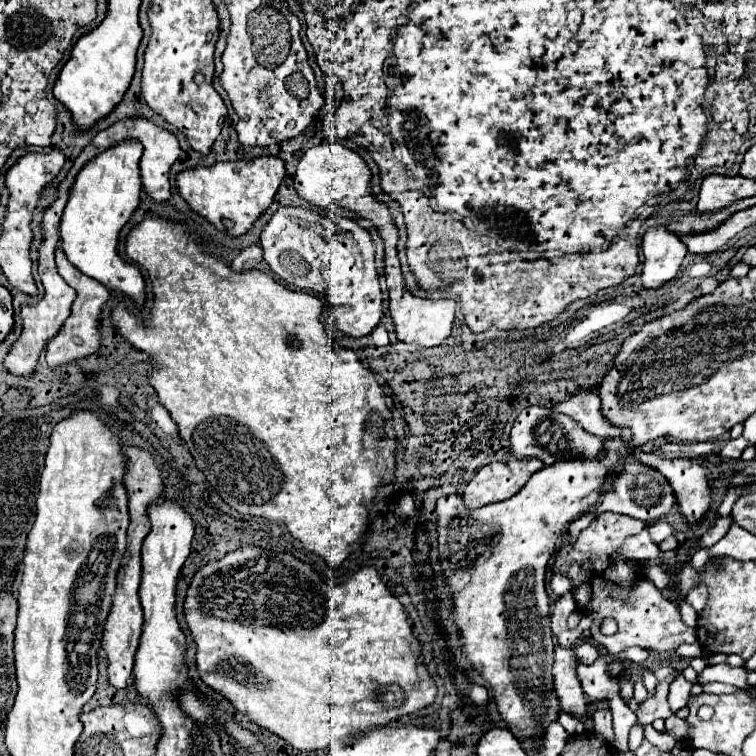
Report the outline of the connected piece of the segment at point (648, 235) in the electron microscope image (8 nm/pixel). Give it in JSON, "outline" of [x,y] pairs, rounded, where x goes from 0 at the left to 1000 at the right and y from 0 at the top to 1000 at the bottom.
{"outline":[[[857,300],[849,313],[849,332],[849,377],[857,382],[892,369],[905,337],[910,335],[899,313],[881,300]]]}

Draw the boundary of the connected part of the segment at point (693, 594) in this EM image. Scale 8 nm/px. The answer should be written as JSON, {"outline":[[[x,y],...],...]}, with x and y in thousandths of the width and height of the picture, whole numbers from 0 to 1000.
{"outline":[[[918,776],[910,787],[907,787],[907,798],[910,800],[915,800],[918,803],[918,808],[921,811],[926,811],[931,803],[934,803],[934,792],[937,792],[937,782],[934,782],[934,776]]]}

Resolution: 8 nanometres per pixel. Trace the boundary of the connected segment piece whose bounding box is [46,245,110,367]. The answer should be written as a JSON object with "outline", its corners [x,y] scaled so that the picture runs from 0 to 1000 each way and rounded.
{"outline":[[[77,324],[74,329],[74,351],[77,351],[77,361],[85,366],[85,372],[98,380],[101,385],[101,398],[95,401],[95,414],[93,419],[85,425],[85,430],[79,433],[77,446],[71,446],[69,451],[63,451],[61,456],[61,480],[66,485],[90,480],[90,478],[101,478],[106,472],[116,472],[119,467],[127,467],[132,459],[132,440],[130,440],[130,417],[143,396],[143,382],[138,377],[132,377],[132,372],[119,369],[116,364],[106,361],[101,353],[95,353],[95,348],[90,345],[82,324]]]}

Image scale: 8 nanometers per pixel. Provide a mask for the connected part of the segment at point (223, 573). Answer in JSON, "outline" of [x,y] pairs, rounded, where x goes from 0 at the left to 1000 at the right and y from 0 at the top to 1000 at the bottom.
{"outline":[[[323,721],[312,729],[299,731],[294,739],[278,742],[262,753],[262,758],[257,761],[257,766],[249,776],[249,784],[246,784],[243,813],[246,813],[249,832],[259,851],[259,885],[262,885],[265,898],[275,909],[294,917],[299,925],[304,925],[304,930],[317,943],[331,946],[336,956],[365,970],[368,975],[373,975],[381,985],[386,985],[394,993],[431,991],[439,980],[450,980],[455,975],[468,975],[471,970],[481,970],[481,964],[508,962],[519,951],[526,951],[532,946],[540,946],[558,935],[571,933],[571,927],[577,922],[577,909],[571,909],[574,903],[571,903],[563,882],[556,877],[556,869],[550,861],[553,848],[548,845],[545,832],[540,827],[540,813],[534,803],[529,800],[529,795],[505,771],[505,766],[500,763],[495,750],[479,750],[458,771],[434,774],[407,745],[392,739],[384,731],[368,731],[368,729],[347,726],[341,721]]]}

